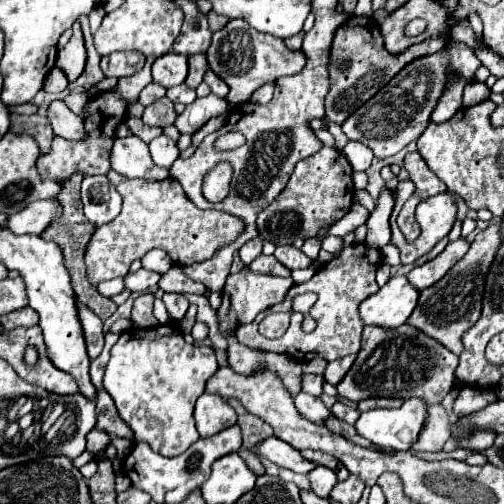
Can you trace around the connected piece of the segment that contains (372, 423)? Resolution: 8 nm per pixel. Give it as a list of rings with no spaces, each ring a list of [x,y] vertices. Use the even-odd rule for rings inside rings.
[[[418,398],[406,400],[400,408],[376,408],[362,412],[356,426],[356,432],[376,446],[410,450],[422,422],[426,418],[426,404]]]

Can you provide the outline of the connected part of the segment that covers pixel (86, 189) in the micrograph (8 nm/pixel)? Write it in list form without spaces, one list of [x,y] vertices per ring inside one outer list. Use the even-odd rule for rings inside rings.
[[[86,176],[82,180],[82,204],[88,222],[98,228],[120,214],[122,198],[106,176]]]

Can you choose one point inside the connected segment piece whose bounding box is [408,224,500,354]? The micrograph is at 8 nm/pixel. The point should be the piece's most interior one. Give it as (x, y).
(445, 311)

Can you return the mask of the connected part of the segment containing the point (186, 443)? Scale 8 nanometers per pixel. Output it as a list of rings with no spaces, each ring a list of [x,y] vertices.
[[[170,324],[130,328],[112,346],[104,388],[116,402],[120,418],[134,430],[136,442],[148,442],[152,450],[164,456],[178,456],[200,438],[192,416],[194,402],[216,370],[214,348],[186,344],[182,332]]]

